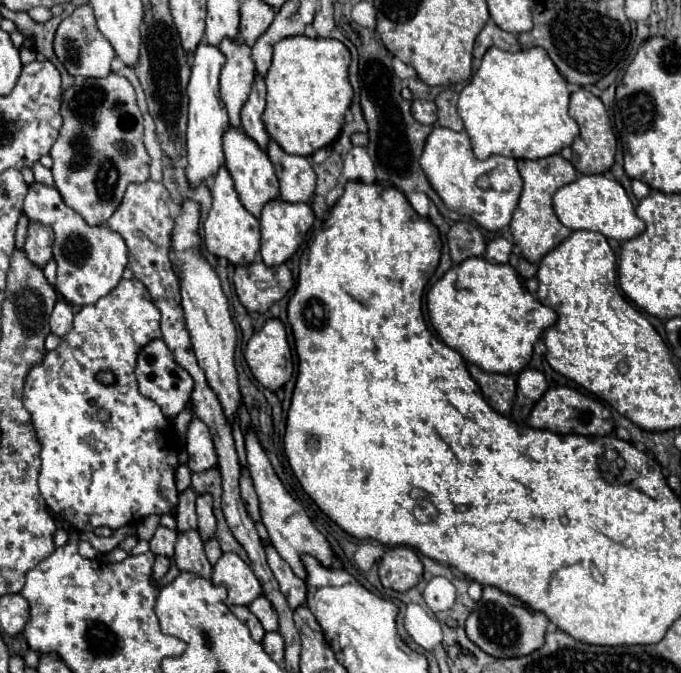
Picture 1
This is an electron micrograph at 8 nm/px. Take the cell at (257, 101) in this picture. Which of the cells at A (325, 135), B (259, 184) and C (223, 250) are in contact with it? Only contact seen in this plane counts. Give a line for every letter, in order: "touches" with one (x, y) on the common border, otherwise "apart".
A: touches (264, 108)
B: touches (251, 138)
C: apart

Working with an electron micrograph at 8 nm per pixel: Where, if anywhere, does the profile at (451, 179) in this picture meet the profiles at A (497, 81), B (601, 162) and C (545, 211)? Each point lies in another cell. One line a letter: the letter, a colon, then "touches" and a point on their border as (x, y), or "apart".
A: touches (490, 155)
B: apart
C: touches (520, 193)

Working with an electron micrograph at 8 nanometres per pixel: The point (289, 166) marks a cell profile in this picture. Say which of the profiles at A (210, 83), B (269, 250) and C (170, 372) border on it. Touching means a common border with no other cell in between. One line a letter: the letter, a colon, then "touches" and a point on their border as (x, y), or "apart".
A: apart
B: touches (293, 201)
C: apart

